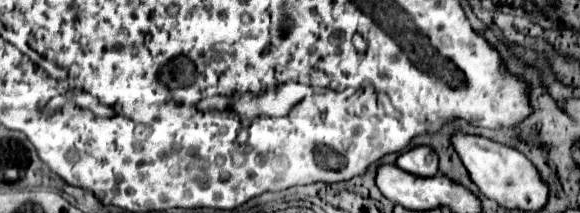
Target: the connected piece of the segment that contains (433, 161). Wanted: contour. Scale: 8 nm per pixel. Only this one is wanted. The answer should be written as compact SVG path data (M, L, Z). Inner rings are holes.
M418 146L418 148L412 148L404 154L400 154L400 158L396 160L396 166L402 168L404 172L420 176L420 178L430 178L430 176L438 174L438 158L426 146Z

